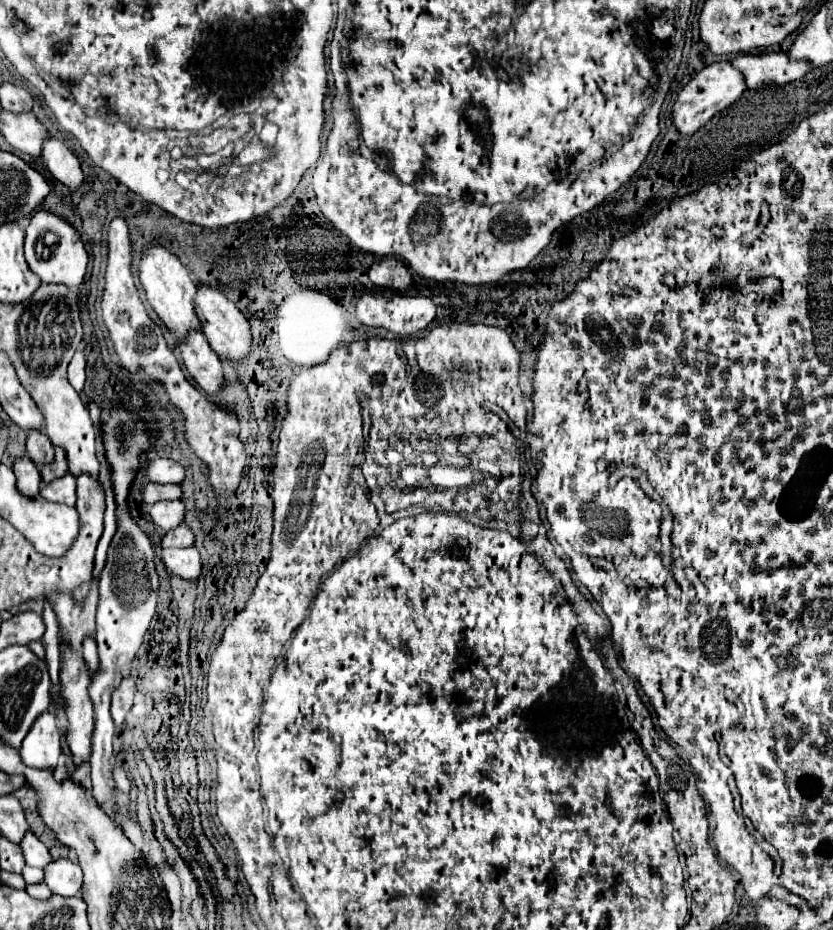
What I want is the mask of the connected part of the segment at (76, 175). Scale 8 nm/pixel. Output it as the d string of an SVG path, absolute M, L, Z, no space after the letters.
M53 136L45 138L43 148L41 148L41 158L45 160L47 170L53 174L53 178L63 182L71 190L81 186L83 172L81 172L79 160L61 140L57 140Z

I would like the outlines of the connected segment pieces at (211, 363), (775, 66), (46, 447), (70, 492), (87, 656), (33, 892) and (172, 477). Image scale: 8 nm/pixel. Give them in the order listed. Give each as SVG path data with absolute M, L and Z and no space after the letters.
M191 330L191 334L187 334L187 342L177 342L177 348L187 372L201 386L201 390L215 394L225 386L221 360L215 350L211 350L203 332Z
M743 54L735 56L731 64L743 74L747 90L757 90L769 84L789 84L793 80L803 78L811 66L805 62L791 62L787 54Z
M31 430L31 434L27 434L27 456L37 466L53 460L53 444L41 430Z
M67 472L65 476L53 480L51 484L43 484L41 498L51 502L63 502L67 506L75 506L75 478Z
M87 638L81 654L83 654L83 660L87 662L87 670L91 670L91 678L93 678L99 672L99 666L101 666L99 656L97 656L97 644L91 638Z
M41 882L41 884L27 884L25 892L27 892L29 896L33 896L33 898L39 898L39 900L45 900L45 898L51 896L51 890L49 890L43 882Z
M167 458L151 460L149 466L147 466L147 478L149 478L149 482L181 484L183 476L185 476L185 468L181 464L177 464L177 462L173 462L173 460L167 460Z

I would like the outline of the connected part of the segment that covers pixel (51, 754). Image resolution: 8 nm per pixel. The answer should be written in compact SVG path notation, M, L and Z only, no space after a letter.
M43 712L21 744L21 758L27 766L55 768L61 752L61 734L51 712Z

